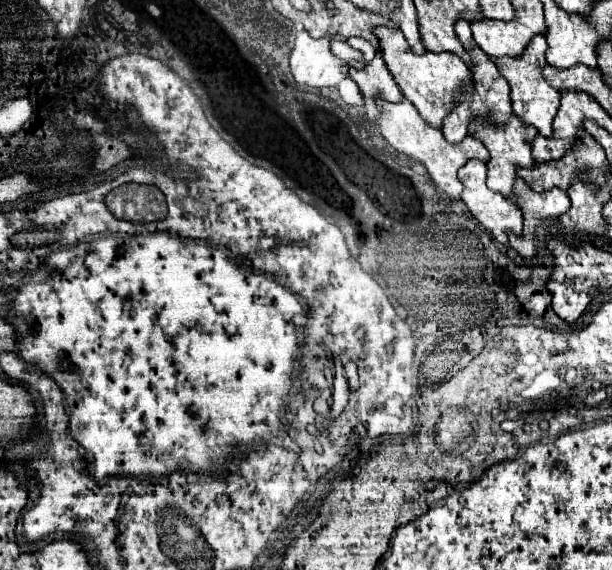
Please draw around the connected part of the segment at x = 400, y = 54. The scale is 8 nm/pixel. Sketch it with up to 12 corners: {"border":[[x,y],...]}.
{"border":[[378,26],[384,64],[430,126],[470,90],[450,52],[414,54],[398,28]]}

